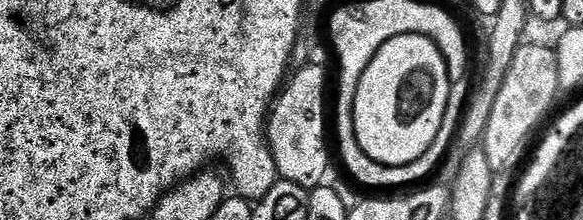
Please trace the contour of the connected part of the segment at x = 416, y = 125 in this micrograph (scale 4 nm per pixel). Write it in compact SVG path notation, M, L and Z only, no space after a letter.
M405 34L385 42L357 86L355 133L361 150L388 168L416 163L440 139L451 95L447 63L428 36Z

